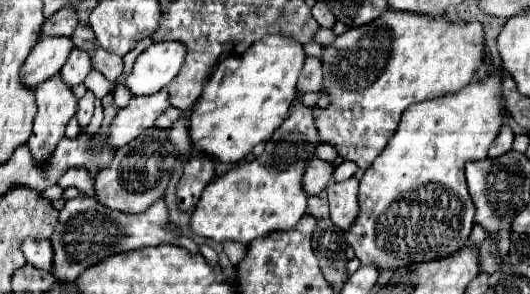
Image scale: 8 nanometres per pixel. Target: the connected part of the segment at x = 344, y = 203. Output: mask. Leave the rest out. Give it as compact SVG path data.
M349 178L349 180L339 182L339 184L331 182L327 186L331 220L341 230L347 230L353 224L353 220L357 218L357 212L359 212L359 208L357 208L359 206L357 188L359 188L359 180L357 178Z

